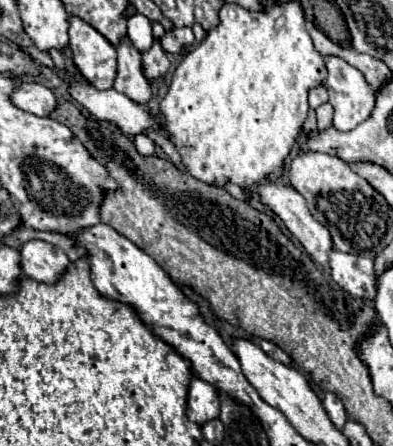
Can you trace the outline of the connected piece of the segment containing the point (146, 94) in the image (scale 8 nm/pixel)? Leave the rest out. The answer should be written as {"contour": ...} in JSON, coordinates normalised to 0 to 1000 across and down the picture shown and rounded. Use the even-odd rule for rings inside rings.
{"contour":[[[326,83],[305,92],[295,114],[300,114],[300,168],[290,182],[290,200],[356,235],[377,231],[387,204],[372,173],[361,168],[356,114],[336,105]]]}

